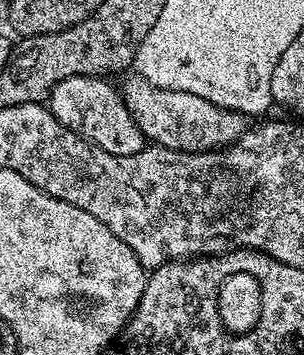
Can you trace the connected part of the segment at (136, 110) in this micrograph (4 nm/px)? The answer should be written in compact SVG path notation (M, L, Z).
M146 76L134 77L124 80L121 93L144 137L154 145L200 154L206 150L216 151L232 146L248 129L248 119L236 110L221 108L201 96L193 96L193 92L173 90L170 86L157 86Z

